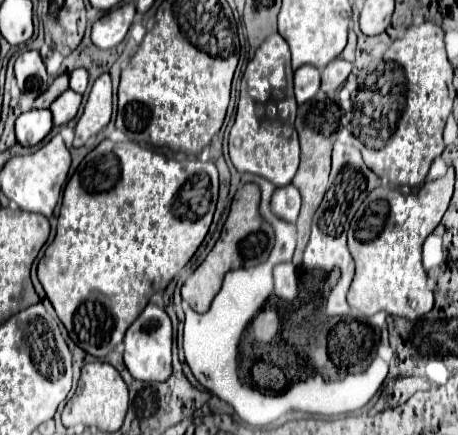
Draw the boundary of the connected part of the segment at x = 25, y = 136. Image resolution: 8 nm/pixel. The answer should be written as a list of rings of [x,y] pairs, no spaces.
[[[31,109],[27,113],[21,113],[15,123],[17,141],[21,145],[37,145],[53,127],[53,115],[49,109]]]

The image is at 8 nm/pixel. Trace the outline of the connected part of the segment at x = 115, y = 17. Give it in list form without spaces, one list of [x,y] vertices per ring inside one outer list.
[[[125,3],[107,11],[99,21],[93,23],[91,41],[99,49],[115,49],[127,35],[135,17],[135,5]]]

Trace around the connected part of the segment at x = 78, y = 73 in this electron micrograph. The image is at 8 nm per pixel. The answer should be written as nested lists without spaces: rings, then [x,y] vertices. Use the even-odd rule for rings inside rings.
[[[75,69],[71,71],[71,81],[69,81],[69,87],[77,93],[85,93],[87,89],[87,81],[89,81],[89,73],[85,69]]]

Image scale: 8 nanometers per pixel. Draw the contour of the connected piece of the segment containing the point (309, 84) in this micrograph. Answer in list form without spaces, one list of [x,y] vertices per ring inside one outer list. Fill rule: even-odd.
[[[311,65],[299,67],[295,71],[295,97],[297,97],[297,103],[305,103],[311,97],[315,97],[317,91],[319,91],[319,81],[321,81],[319,69],[315,69]]]

